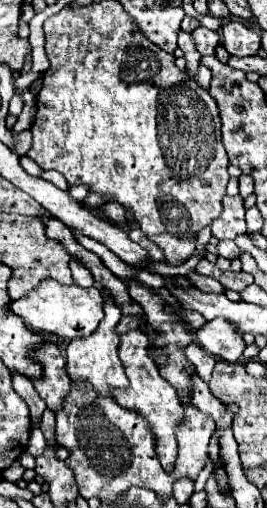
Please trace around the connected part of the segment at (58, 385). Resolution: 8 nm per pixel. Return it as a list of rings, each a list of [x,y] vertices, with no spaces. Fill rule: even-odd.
[[[45,343],[39,351],[35,351],[35,361],[43,365],[43,377],[39,381],[33,381],[35,391],[47,403],[47,407],[57,413],[65,401],[67,391],[71,391],[67,363],[53,343]]]

